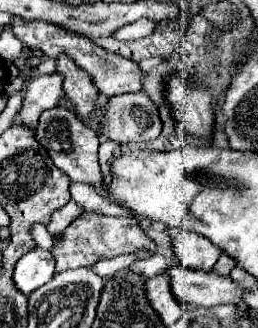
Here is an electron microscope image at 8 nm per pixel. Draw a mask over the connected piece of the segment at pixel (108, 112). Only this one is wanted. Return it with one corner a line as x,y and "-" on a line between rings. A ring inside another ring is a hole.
145,92
121,94
109,98
103,110
103,136
119,144
129,142
149,142
161,132
159,110

